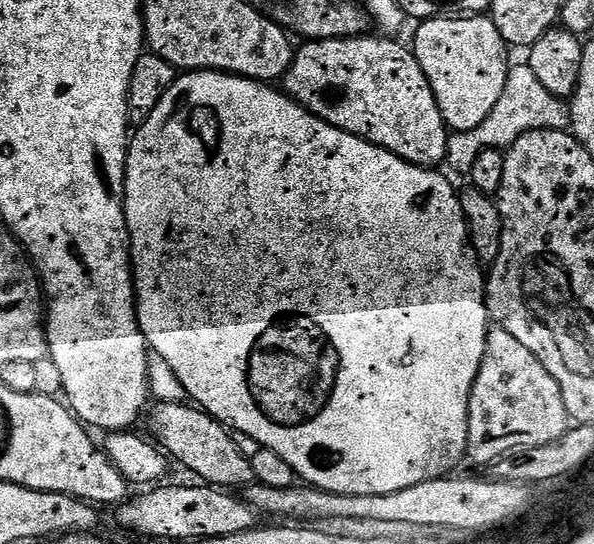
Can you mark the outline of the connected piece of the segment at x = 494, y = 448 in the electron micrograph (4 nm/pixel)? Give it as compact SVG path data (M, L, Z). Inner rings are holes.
M494 325L487 336L482 363L479 364L479 376L475 376L475 384L469 397L468 461L488 467L499 456L503 456L503 452L511 452L511 448L551 444L559 440L559 436L563 436L570 426L571 419L563 404L563 392L559 392L559 384L555 384L555 376L551 376L551 372L547 372L547 368L539 364L539 359L529 349L523 348L523 344L515 340L515 336L511 336L511 332Z

